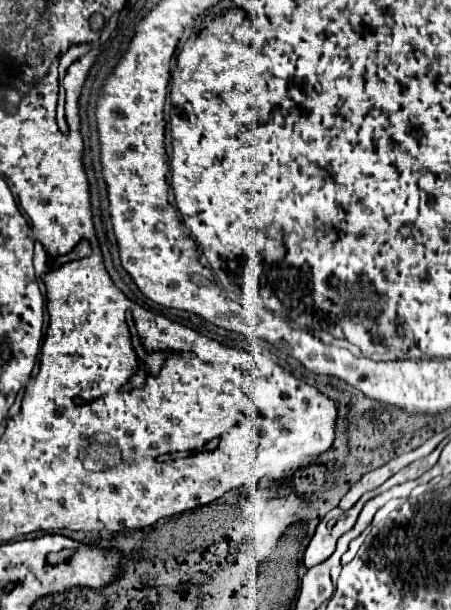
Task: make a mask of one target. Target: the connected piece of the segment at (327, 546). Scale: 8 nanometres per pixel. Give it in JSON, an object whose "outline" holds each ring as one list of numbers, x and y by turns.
{"outline":[[359,500,353,508,349,508,347,512,345,510,339,510,339,508,333,508,317,526,315,530,315,536,311,538,307,550,305,550,305,566,307,568,313,568,317,564,321,564,323,560,327,560,333,552,335,552,335,544,337,540,349,532,355,522,357,522,357,516,361,512,361,508,365,506,367,500]]}

